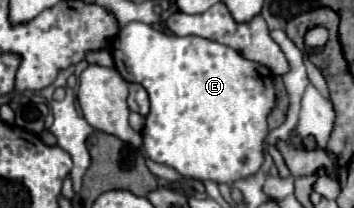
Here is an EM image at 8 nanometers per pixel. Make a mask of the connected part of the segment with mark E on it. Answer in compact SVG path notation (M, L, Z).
M137 21L127 23L125 27L119 29L117 37L111 43L111 55L113 55L113 61L115 61L115 69L121 73L121 77L125 81L133 81L133 83L143 85L145 91L149 93L151 111L149 111L149 115L145 119L143 141L145 141L145 153L149 155L151 161L161 163L161 165L167 165L167 167L173 167L175 171L179 171L185 177L193 177L193 179L199 179L199 181L211 179L215 183L233 183L235 179L243 179L243 177L253 175L261 167L261 163L263 163L263 141L265 141L265 137L269 133L267 115L269 115L269 111L275 105L275 91L273 91L271 71L265 65L255 63L255 61L249 61L249 59L243 59L235 49L231 49L227 45L221 45L217 41L209 41L209 39L203 39L203 37L197 37L197 35L179 37L179 35L171 35L171 33L153 29L151 25L137 23Z

